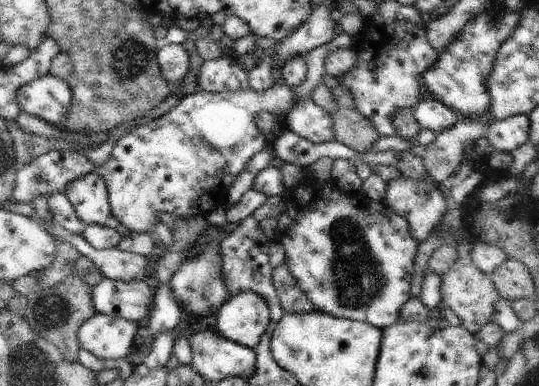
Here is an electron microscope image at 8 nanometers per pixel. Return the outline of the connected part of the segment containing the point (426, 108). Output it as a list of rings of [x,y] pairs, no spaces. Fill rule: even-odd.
[[[424,94],[413,108],[413,117],[422,129],[435,131],[438,135],[459,121],[457,113],[428,94]]]

